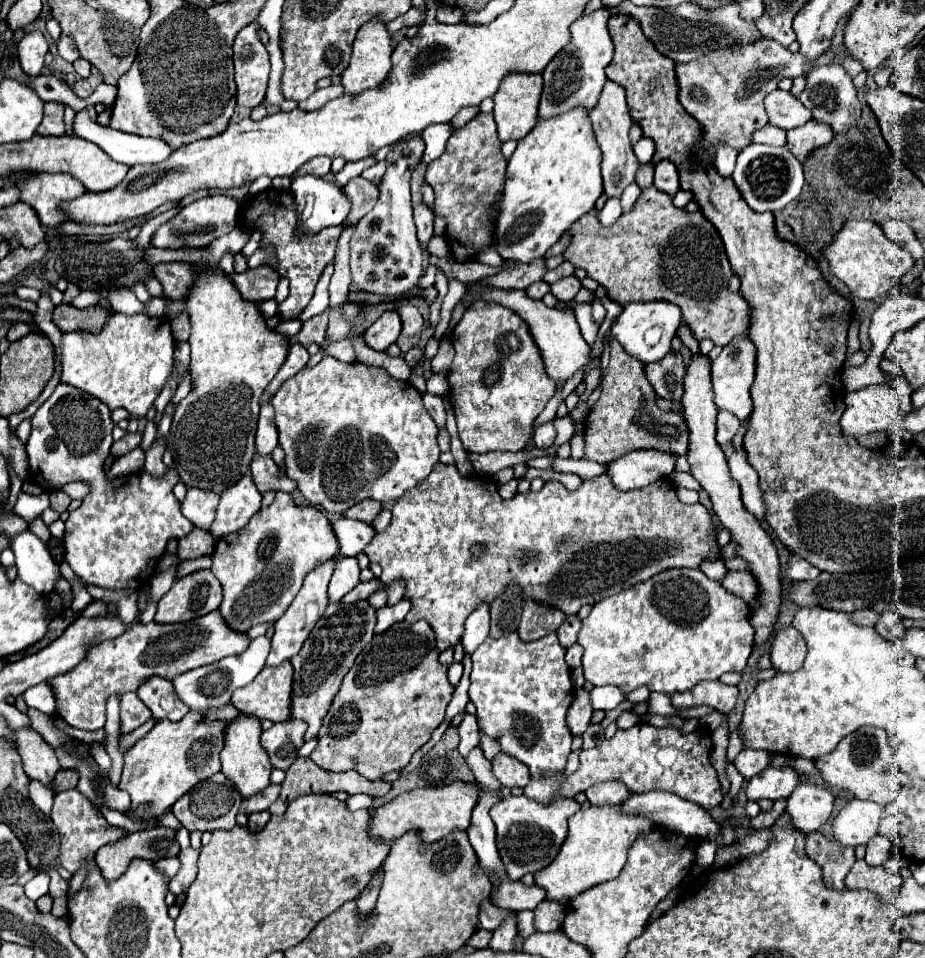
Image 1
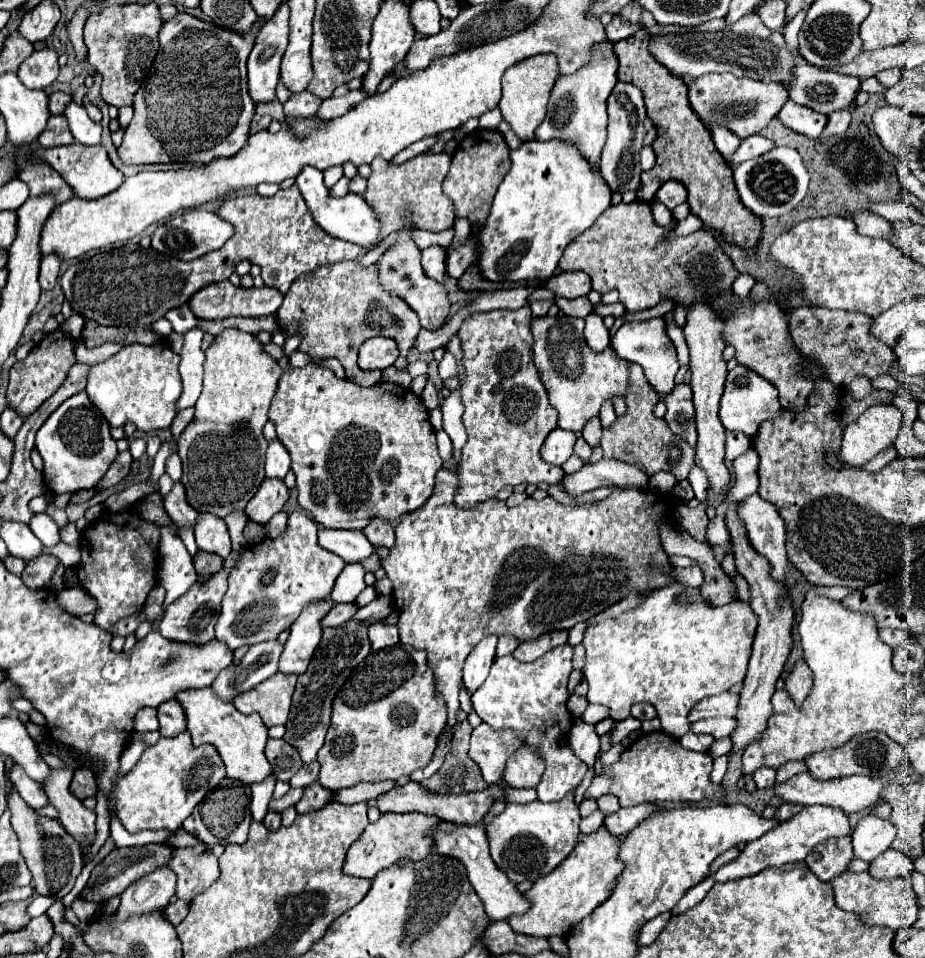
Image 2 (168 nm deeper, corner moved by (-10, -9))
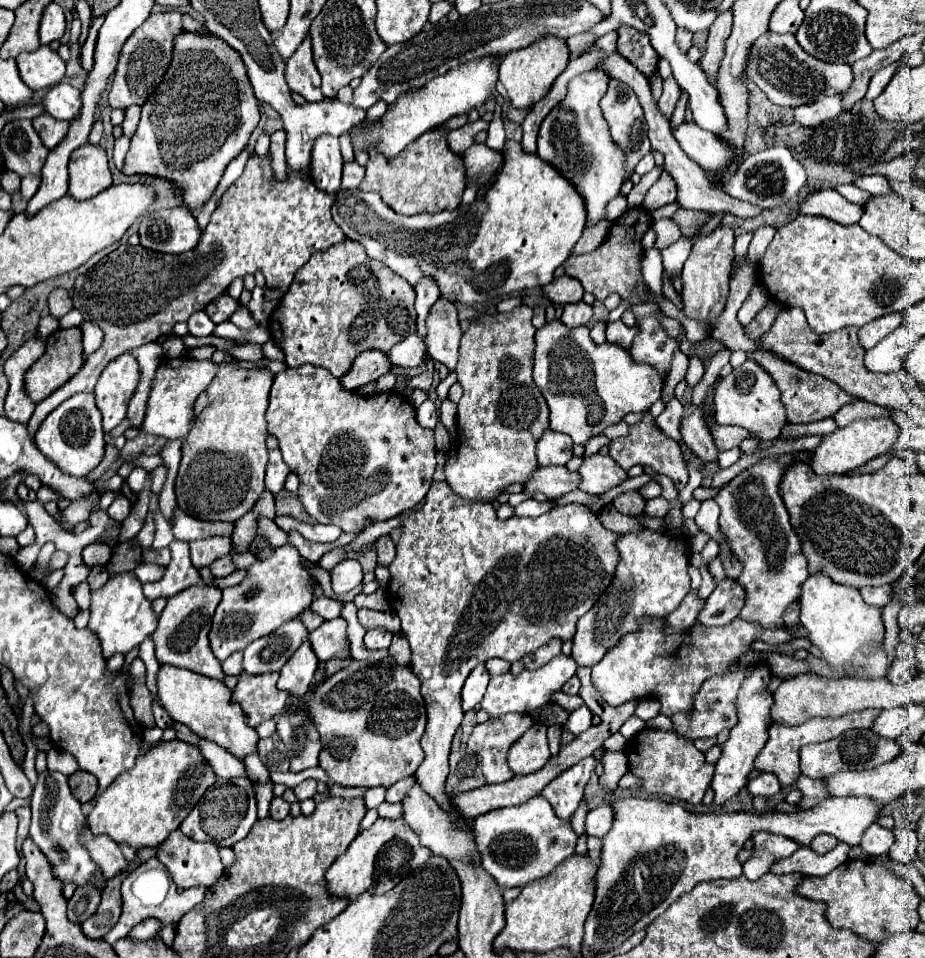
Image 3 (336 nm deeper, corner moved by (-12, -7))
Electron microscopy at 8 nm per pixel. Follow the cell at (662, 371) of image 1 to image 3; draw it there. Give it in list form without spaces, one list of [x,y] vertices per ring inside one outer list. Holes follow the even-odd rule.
[[[690,404],[684,406],[684,416],[680,424],[682,440],[684,444],[702,460],[702,462],[714,462],[718,456],[718,450],[714,448],[714,440],[710,436],[710,430],[706,428],[702,420],[702,408],[692,408]]]

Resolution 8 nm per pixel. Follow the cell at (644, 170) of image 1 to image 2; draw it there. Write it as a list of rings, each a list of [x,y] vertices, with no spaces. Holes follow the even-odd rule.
[[[650,202],[650,208],[652,208],[652,214],[654,214],[654,220],[660,224],[660,226],[666,226],[668,222],[670,222],[670,218],[672,218],[672,212],[666,208],[666,206],[662,206],[660,202]]]

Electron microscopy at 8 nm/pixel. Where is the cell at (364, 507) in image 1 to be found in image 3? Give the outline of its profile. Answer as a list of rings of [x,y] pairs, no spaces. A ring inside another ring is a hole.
[[[380,536],[376,540],[376,550],[378,550],[378,564],[390,566],[394,556],[396,556],[396,546],[394,546],[392,538],[390,536]]]

